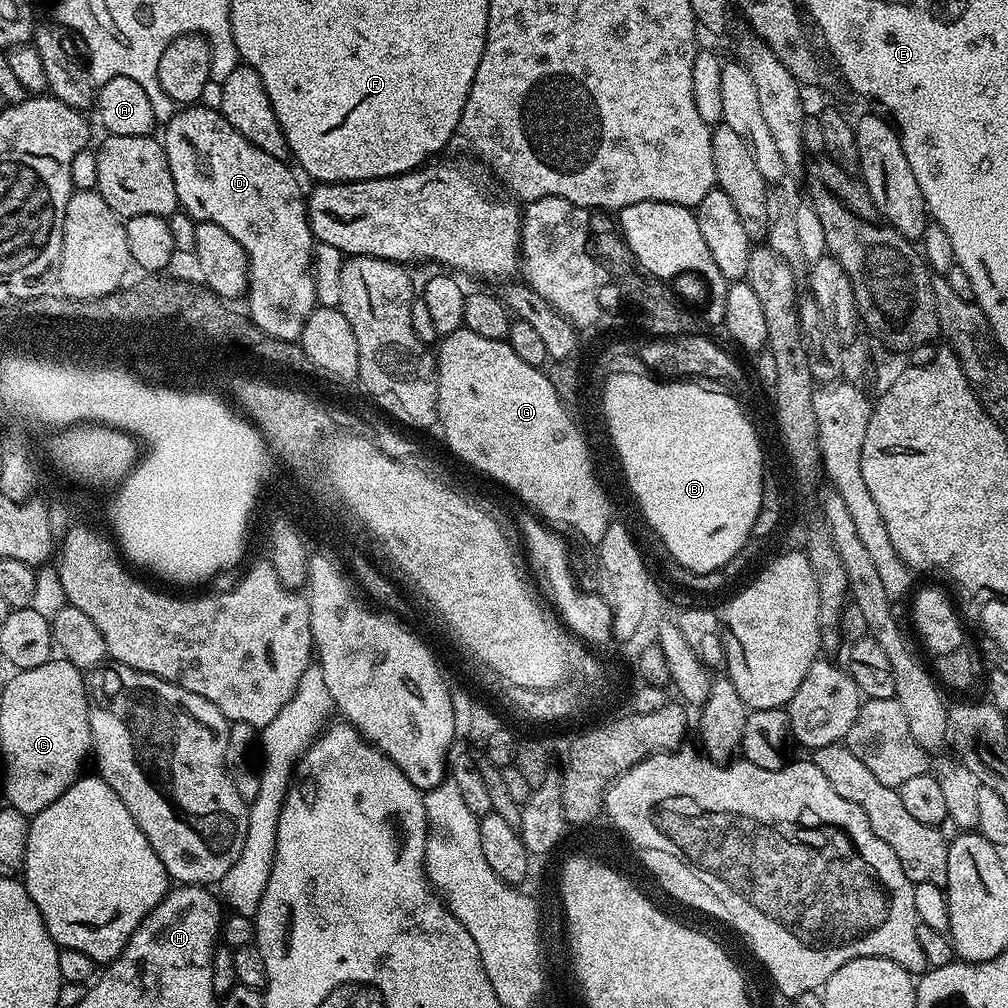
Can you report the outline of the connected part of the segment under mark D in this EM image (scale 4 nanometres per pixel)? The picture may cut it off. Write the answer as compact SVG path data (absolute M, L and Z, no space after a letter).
M184 106L179 110L173 111L172 117L163 125L164 136L162 135L162 143L164 153L170 162L170 174L174 174L174 186L176 193L180 199L179 207L183 209L189 216L197 221L208 221L216 223L226 233L230 234L239 242L248 256L248 286L246 291L246 299L248 298L248 307L246 312L251 317L253 323L257 325L266 335L272 336L274 339L299 341L300 331L304 329L304 323L308 320L308 315L312 313L312 309L317 307L316 291L314 290L314 278L312 277L312 249L314 247L314 237L312 227L308 224L308 210L306 207L305 197L300 196L300 188L296 185L297 173L287 167L285 161L274 158L270 154L266 154L266 150L258 150L258 146L254 146L250 142L246 142L246 138L242 138L242 134L238 134L238 130L234 130L234 126L230 126L230 122L226 122L226 118L219 110L215 108L205 108L203 106Z

